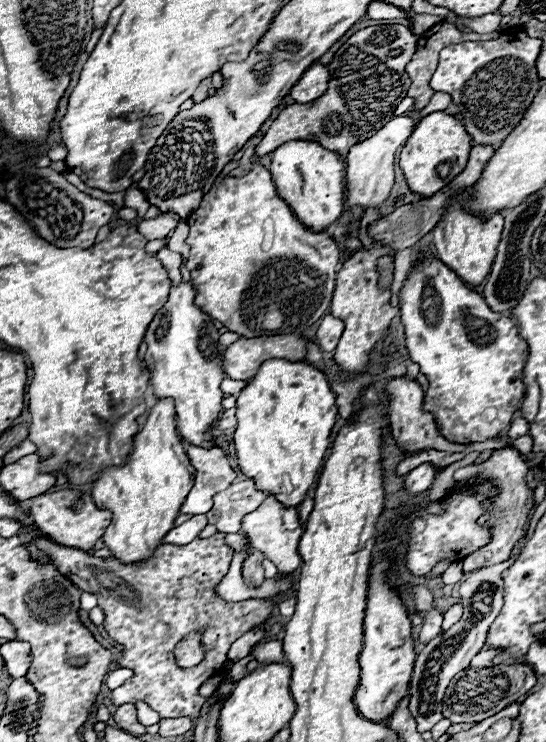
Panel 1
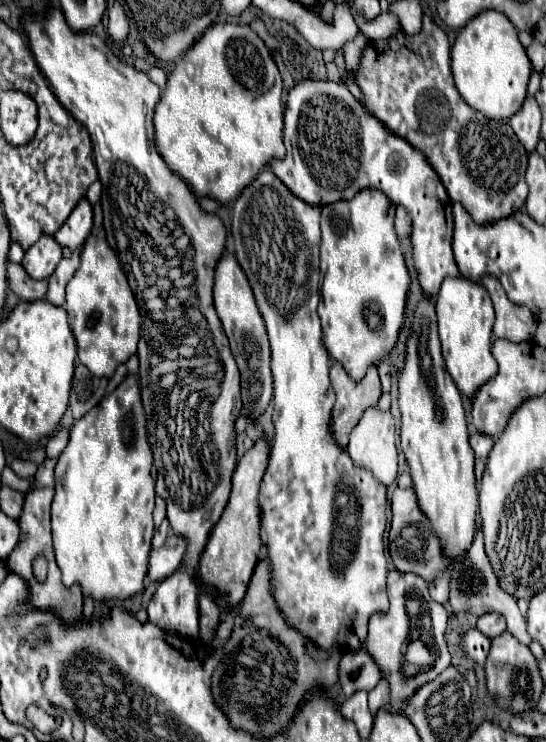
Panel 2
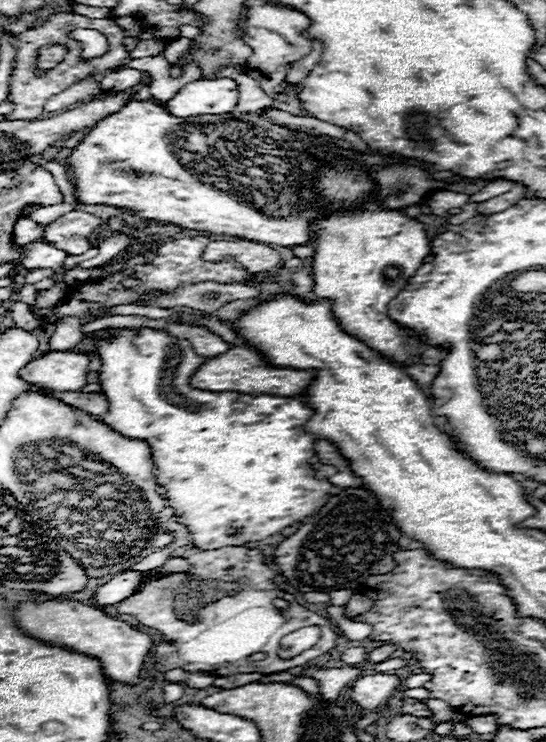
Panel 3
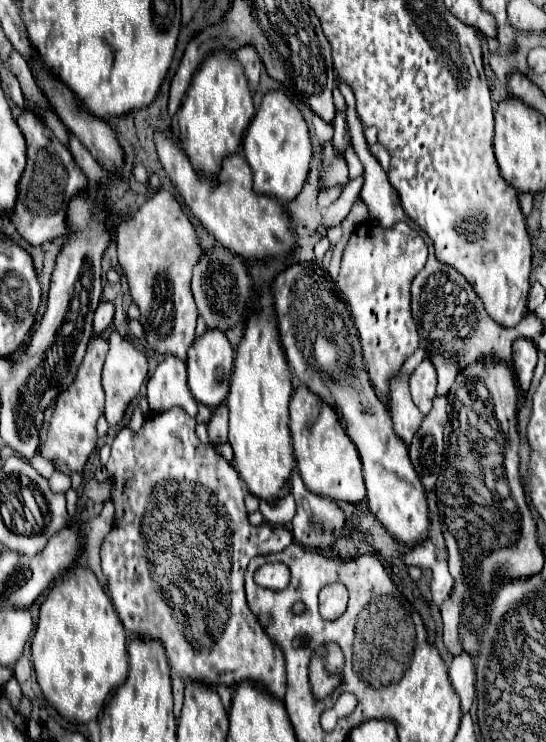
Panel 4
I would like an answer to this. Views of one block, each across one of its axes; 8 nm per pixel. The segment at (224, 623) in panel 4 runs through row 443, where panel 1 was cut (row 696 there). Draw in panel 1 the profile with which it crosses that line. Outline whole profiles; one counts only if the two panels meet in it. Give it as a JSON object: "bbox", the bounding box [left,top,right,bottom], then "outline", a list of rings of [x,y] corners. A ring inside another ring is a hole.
{"bbox":[26,532,274,720],"outline":[[[30,532],[26,534],[38,550],[50,556],[60,574],[68,576],[68,580],[72,580],[80,590],[98,596],[98,606],[106,612],[105,630],[110,638],[130,652],[118,658],[118,664],[132,668],[134,676],[114,690],[112,702],[116,706],[142,700],[156,710],[160,718],[190,716],[196,720],[202,704],[206,702],[206,698],[198,694],[198,688],[222,668],[232,642],[254,626],[264,624],[274,608],[266,598],[224,602],[216,596],[214,588],[226,576],[232,560],[232,548],[224,544],[226,534],[220,532],[206,540],[196,538],[186,546],[160,544],[154,550],[154,556],[136,564],[120,564],[116,558],[96,558],[84,550],[66,548]],[[102,572],[114,574],[114,588],[110,584],[102,586],[96,580]],[[202,630],[204,660],[194,668],[180,668],[174,658],[176,644],[190,632]]]}

